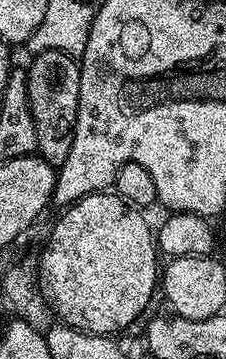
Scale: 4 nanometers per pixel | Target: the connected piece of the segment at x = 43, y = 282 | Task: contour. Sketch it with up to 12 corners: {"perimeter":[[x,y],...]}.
{"perimeter":[[113,191],[63,208],[36,284],[59,322],[118,335],[160,281]]}

